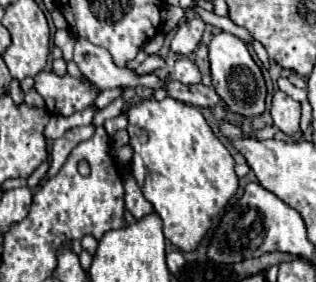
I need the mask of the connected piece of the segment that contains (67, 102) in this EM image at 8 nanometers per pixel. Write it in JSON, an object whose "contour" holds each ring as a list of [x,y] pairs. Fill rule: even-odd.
{"contour":[[[42,71],[34,77],[34,89],[42,95],[46,111],[52,115],[70,115],[92,103],[92,95],[100,95],[100,89],[86,77],[56,75],[54,71]]]}

